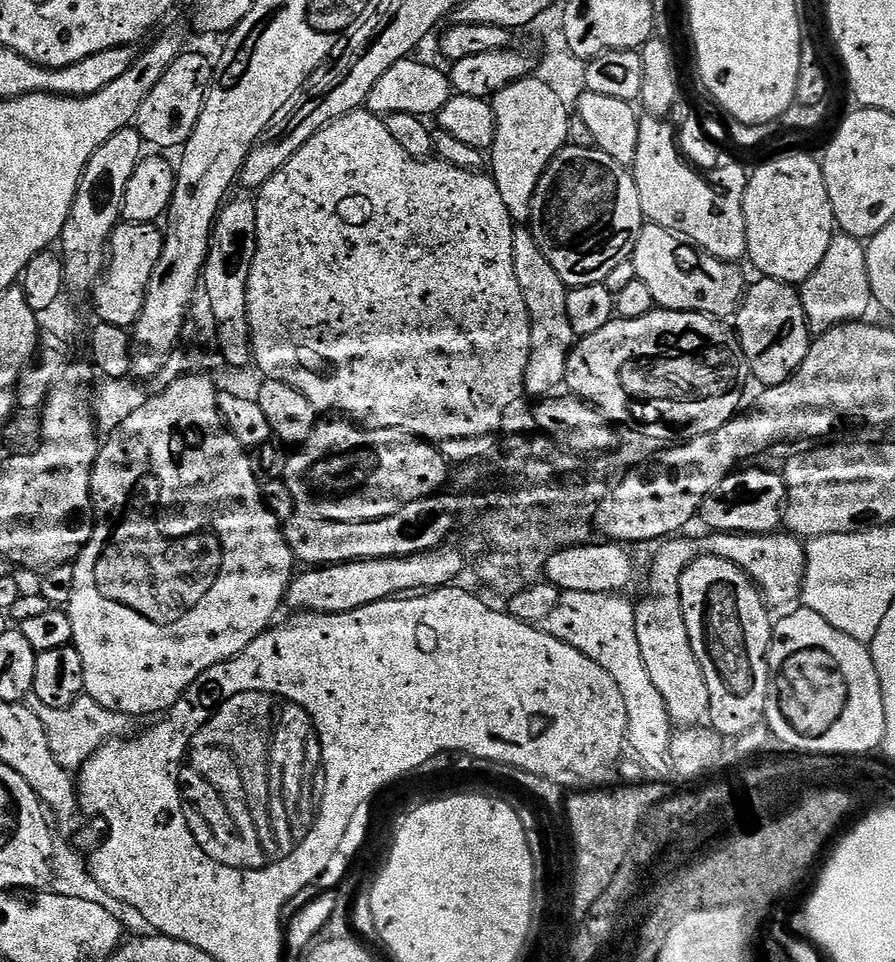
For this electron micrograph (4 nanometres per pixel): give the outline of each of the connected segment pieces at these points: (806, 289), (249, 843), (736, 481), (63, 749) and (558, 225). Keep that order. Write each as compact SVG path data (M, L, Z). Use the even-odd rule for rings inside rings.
M838 232L832 237L830 249L825 258L814 270L814 274L800 286L800 300L807 314L809 329L816 334L828 332L840 324L856 322L872 307L872 287L869 286L869 274L866 270L865 254L867 249L863 241Z
M228 688L228 696L216 700L208 708L208 716L196 724L196 732L188 736L180 764L176 764L176 800L180 800L180 816L184 816L192 844L212 864L240 872L240 876L272 872L284 860L292 860L308 844L316 824L324 820L324 796L328 796L328 760L324 760L320 724L300 700L292 700L276 688Z
M748 468L745 472L737 470L722 482L718 482L715 493L705 498L698 513L698 520L712 532L742 532L745 536L761 536L781 527L785 499L784 477L779 471L767 472L764 468Z
M87 694L78 697L73 704L65 708L51 708L44 705L38 697L31 695L26 701L26 707L34 714L38 714L38 722L42 722L46 730L50 750L56 755L57 762L69 770L83 768L89 758L108 740L127 737L133 731L133 717L106 710L98 706L98 702L94 702L94 698Z
M566 146L563 148L563 150L546 166L546 170L538 182L538 190L534 190L534 198L532 199L532 219L530 221L531 232L533 237L537 240L538 246L541 247L543 254L545 254L547 261L554 266L554 270L558 272L559 278L569 290L577 288L578 286L603 284L605 278L608 277L619 264L632 259L632 251L636 249L636 239L639 238L645 223L646 221L642 214L642 202L638 202L638 186L634 182L631 171L629 171L625 165L614 162L614 158L610 158L610 154L606 154L598 147L573 148L571 146Z

